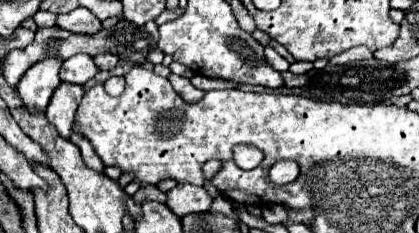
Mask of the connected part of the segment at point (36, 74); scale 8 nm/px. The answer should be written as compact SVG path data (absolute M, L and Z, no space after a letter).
M43 59L41 63L35 63L35 67L29 67L29 71L21 77L21 83L17 83L17 91L23 103L33 113L45 111L53 91L61 83L59 79L61 63L63 59Z

